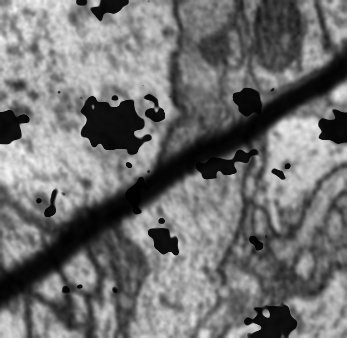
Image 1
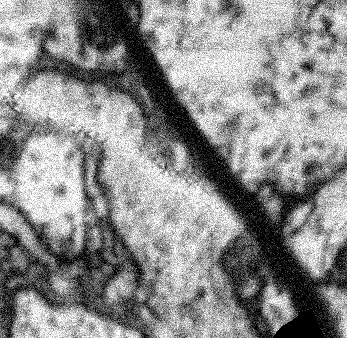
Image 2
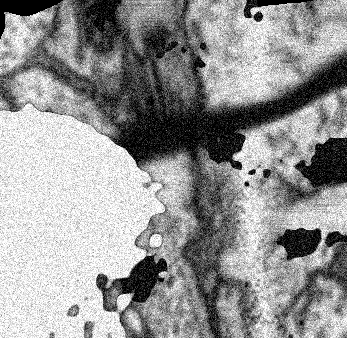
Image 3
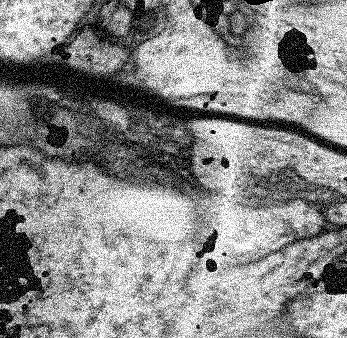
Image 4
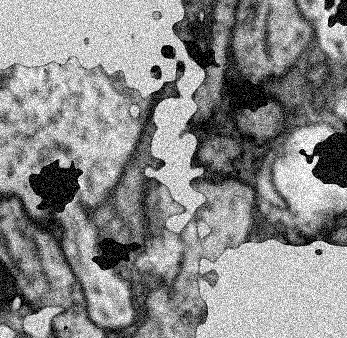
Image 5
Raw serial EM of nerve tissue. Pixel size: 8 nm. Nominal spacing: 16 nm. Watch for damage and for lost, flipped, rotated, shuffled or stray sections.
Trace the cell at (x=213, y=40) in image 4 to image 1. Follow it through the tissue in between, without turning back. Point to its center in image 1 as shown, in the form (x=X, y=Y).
(x=301, y=156)

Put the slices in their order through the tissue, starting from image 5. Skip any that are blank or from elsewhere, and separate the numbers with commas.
5, 4, 3, 2, 1

